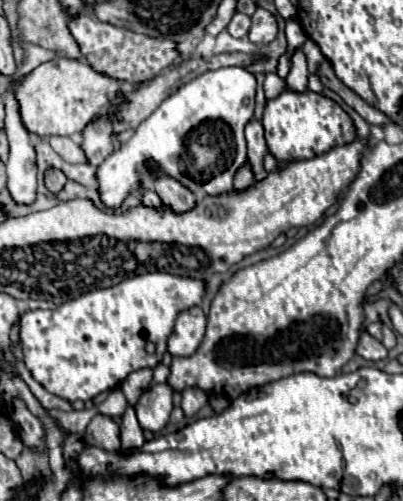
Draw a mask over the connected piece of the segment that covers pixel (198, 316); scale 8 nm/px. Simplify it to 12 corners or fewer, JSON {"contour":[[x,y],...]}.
{"contour":[[201,307],[179,313],[167,351],[189,357],[205,335]]}

